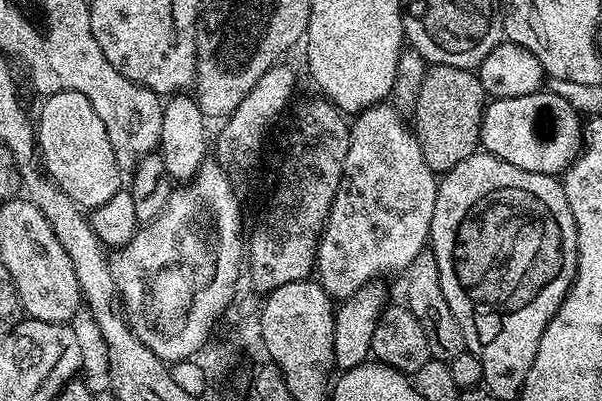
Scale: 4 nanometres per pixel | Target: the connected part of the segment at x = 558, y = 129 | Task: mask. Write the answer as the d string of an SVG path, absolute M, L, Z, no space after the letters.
M549 91L499 97L487 104L482 116L481 148L524 171L565 174L578 156L583 140L584 121L578 110Z

